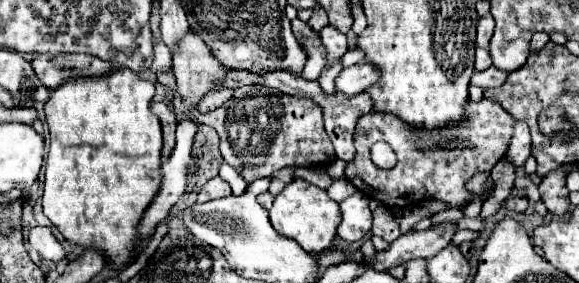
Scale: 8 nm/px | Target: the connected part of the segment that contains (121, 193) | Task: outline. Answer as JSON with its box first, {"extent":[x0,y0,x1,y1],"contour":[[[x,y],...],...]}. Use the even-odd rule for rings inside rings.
{"extent":[42,67,162,267],"contour":[[[128,67],[124,69],[116,69],[108,75],[96,75],[96,77],[78,77],[78,79],[68,79],[66,83],[58,85],[56,89],[50,91],[50,99],[44,105],[46,111],[46,123],[50,127],[50,151],[48,151],[48,159],[46,159],[46,177],[44,177],[44,197],[42,197],[42,207],[44,207],[44,215],[52,221],[52,225],[56,225],[60,229],[60,233],[72,241],[72,243],[80,243],[82,247],[102,247],[100,251],[106,253],[106,259],[110,259],[110,265],[120,267],[122,263],[126,263],[132,255],[132,241],[136,237],[136,223],[140,221],[144,209],[150,205],[150,201],[154,199],[158,185],[160,185],[160,151],[162,151],[162,131],[160,131],[160,121],[158,117],[150,111],[150,103],[154,97],[154,83],[142,79],[138,73],[130,71]]]}

